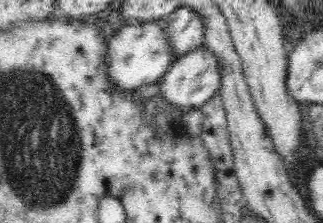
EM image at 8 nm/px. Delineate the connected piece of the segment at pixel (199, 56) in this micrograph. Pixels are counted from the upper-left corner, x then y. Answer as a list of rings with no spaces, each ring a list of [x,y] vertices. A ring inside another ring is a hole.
[[[205,43],[180,56],[160,81],[160,94],[180,107],[203,107],[219,93],[224,79],[224,65],[220,54],[210,49]]]

